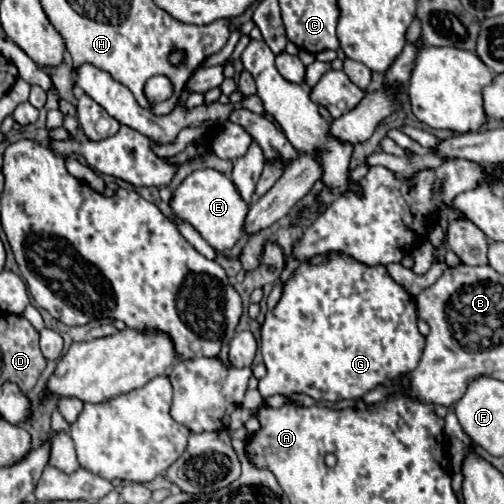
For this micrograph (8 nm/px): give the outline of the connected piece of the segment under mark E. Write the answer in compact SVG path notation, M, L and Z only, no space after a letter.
M200 169L188 175L174 191L170 207L180 219L188 221L216 251L228 251L242 239L246 231L246 215L250 209L232 179L214 169Z

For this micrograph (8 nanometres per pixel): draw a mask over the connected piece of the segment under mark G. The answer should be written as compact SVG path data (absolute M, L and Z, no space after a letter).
M332 253L328 263L322 265L308 265L304 261L286 281L282 299L266 313L262 323L260 349L268 373L260 379L258 391L262 397L282 395L286 401L294 393L304 393L316 401L360 399L376 385L408 373L418 365L424 337L418 333L416 319L414 297L386 273L386 267L368 267L344 253Z

